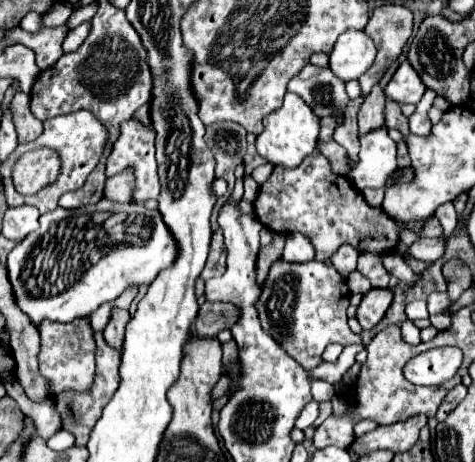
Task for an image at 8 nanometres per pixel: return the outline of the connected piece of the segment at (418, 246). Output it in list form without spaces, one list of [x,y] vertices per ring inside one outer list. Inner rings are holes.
[[[443,237],[423,239],[419,243],[413,243],[413,247],[409,247],[409,255],[419,259],[419,261],[433,263],[433,261],[437,261],[445,255],[445,247],[447,247],[447,243],[445,243]]]

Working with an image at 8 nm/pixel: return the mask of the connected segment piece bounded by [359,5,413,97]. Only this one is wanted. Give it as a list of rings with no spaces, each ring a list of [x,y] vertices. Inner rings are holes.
[[[399,5],[377,7],[371,15],[371,21],[365,27],[365,33],[373,39],[377,47],[377,57],[373,65],[359,77],[361,95],[365,97],[375,83],[385,75],[389,65],[401,55],[403,45],[411,37],[413,13]]]

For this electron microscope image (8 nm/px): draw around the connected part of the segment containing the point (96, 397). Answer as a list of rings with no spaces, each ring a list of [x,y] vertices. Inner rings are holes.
[[[97,331],[95,333],[95,341],[97,341],[97,355],[95,355],[95,383],[93,389],[89,393],[61,393],[61,397],[55,397],[55,405],[57,411],[61,413],[61,421],[63,421],[63,429],[71,431],[77,437],[75,445],[87,445],[89,441],[89,433],[95,427],[95,423],[101,417],[103,407],[111,401],[113,393],[119,387],[119,361],[121,361],[121,351],[111,347],[109,343],[105,343],[103,333]]]

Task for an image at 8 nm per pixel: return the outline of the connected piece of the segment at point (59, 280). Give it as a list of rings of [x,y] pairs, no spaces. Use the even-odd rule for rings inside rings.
[[[101,199],[95,205],[87,205],[81,209],[63,209],[57,207],[39,217],[39,229],[29,233],[7,257],[7,273],[13,285],[13,293],[19,309],[29,315],[29,319],[37,325],[43,319],[69,323],[77,317],[91,315],[101,303],[115,301],[119,293],[129,285],[149,285],[163,269],[169,269],[177,259],[177,241],[169,227],[163,223],[159,211],[149,211],[143,203],[117,205],[113,201]],[[99,249],[111,249],[99,257],[99,261],[91,263],[83,273],[83,253],[99,253]]]

